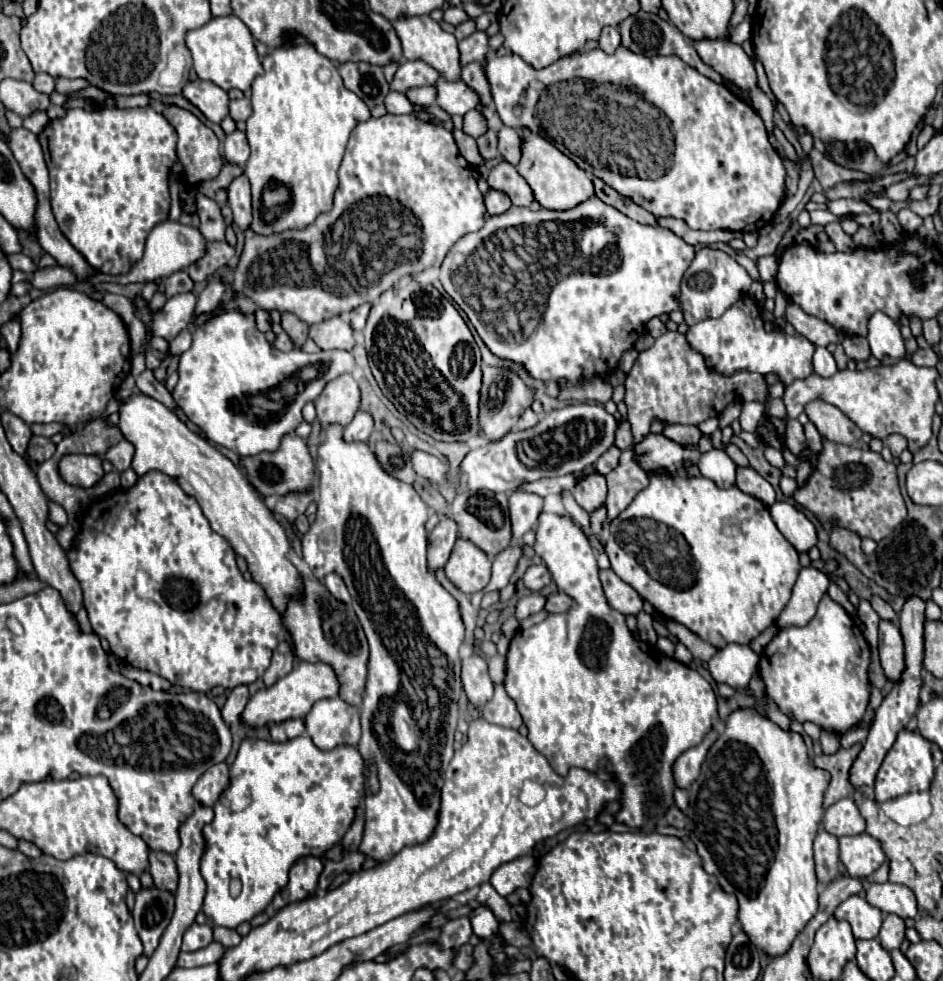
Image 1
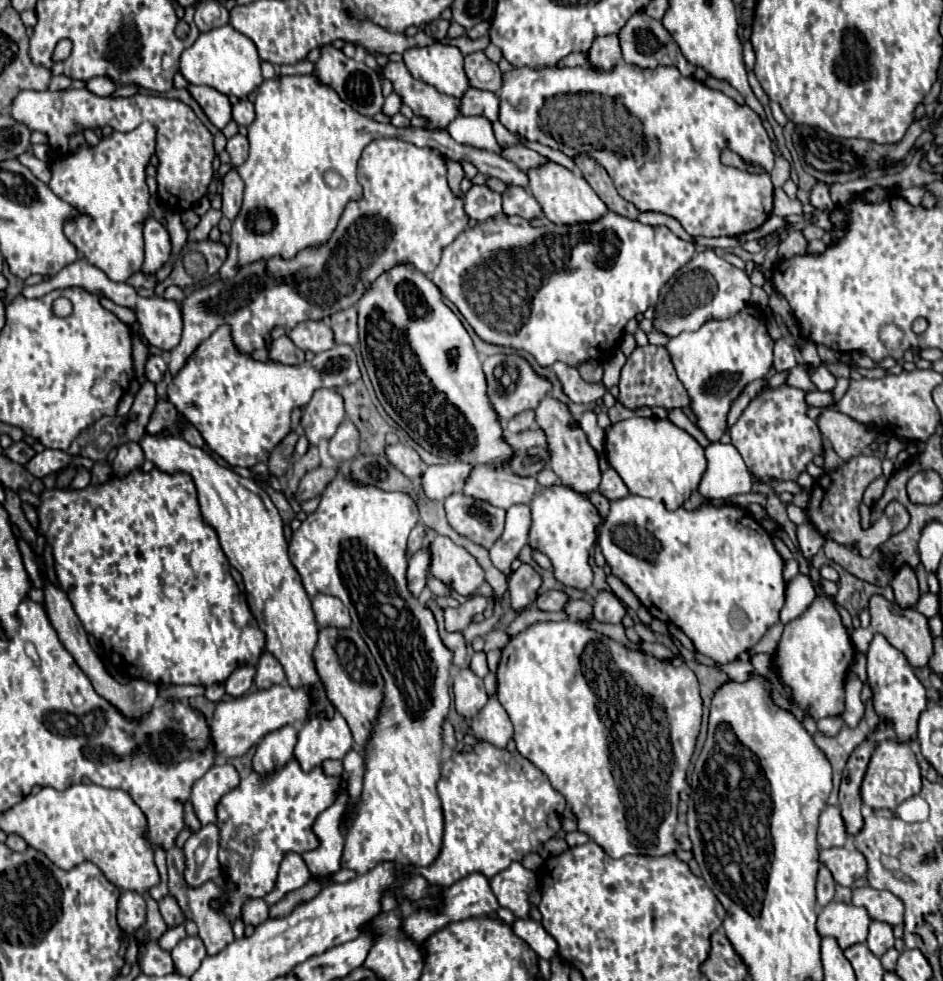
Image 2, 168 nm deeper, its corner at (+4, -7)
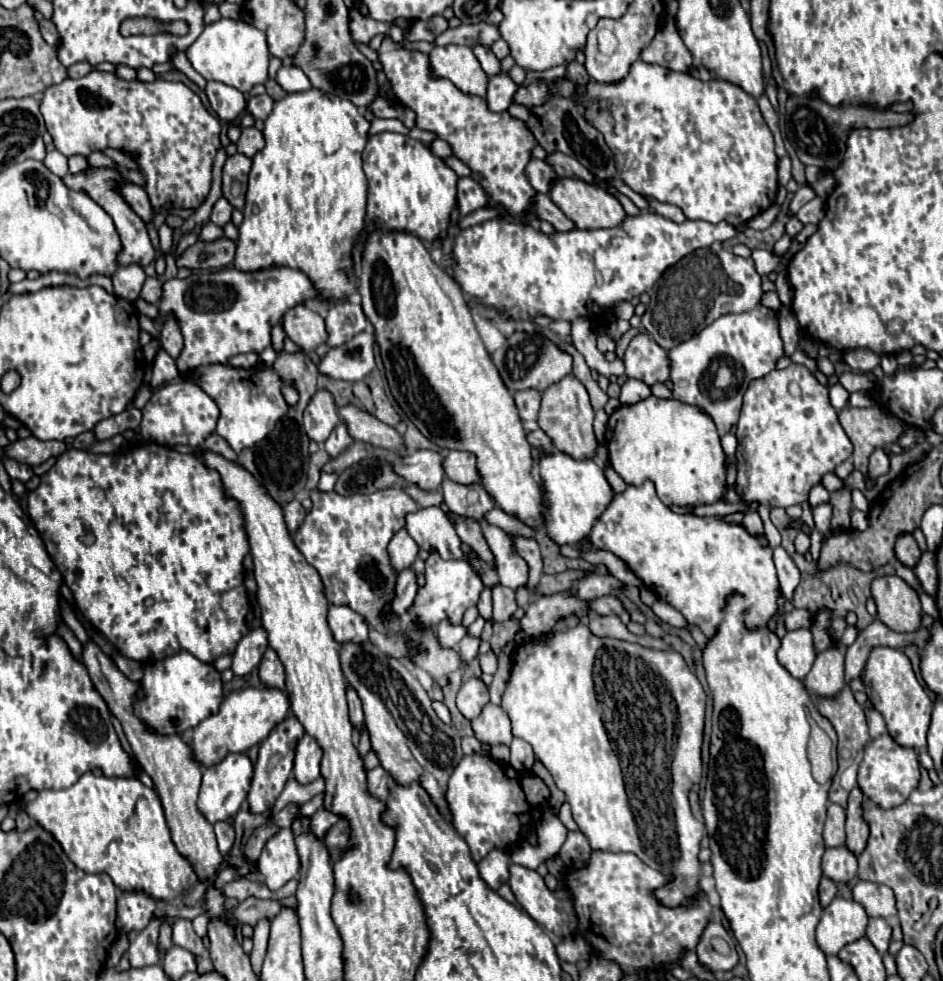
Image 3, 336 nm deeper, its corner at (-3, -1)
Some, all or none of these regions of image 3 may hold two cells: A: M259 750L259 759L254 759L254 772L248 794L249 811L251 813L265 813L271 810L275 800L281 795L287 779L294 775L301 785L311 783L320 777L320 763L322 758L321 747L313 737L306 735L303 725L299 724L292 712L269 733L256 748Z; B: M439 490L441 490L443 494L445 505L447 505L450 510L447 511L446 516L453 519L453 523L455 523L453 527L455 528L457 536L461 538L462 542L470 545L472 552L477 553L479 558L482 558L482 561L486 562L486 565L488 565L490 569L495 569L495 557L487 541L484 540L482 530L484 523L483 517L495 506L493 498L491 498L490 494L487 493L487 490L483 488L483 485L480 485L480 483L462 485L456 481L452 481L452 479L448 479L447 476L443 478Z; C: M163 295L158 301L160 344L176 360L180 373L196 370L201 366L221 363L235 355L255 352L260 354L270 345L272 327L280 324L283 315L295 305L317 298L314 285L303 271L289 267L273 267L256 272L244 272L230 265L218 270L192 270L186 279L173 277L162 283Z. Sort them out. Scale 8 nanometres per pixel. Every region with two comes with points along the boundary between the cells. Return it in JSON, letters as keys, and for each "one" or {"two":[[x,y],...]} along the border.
{"A":{"two":[[305,733],[296,742],[294,748],[292,774]]},"B":{"two":[[450,510],[457,515],[465,515],[482,523]]},"C":{"two":[[159,327],[169,316],[172,316],[176,321],[183,338],[183,346],[176,360]]}}

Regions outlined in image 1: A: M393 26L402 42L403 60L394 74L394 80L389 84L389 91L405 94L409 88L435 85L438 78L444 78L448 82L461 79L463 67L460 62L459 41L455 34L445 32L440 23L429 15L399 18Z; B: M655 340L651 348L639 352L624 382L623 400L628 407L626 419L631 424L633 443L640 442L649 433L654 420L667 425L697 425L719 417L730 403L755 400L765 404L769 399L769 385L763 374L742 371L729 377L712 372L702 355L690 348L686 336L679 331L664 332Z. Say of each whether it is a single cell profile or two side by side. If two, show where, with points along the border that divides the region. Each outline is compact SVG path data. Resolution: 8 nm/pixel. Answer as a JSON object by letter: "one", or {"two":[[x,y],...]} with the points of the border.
{"A":{"two":[[403,60],[420,59],[427,63],[441,77]]},"B":"one"}

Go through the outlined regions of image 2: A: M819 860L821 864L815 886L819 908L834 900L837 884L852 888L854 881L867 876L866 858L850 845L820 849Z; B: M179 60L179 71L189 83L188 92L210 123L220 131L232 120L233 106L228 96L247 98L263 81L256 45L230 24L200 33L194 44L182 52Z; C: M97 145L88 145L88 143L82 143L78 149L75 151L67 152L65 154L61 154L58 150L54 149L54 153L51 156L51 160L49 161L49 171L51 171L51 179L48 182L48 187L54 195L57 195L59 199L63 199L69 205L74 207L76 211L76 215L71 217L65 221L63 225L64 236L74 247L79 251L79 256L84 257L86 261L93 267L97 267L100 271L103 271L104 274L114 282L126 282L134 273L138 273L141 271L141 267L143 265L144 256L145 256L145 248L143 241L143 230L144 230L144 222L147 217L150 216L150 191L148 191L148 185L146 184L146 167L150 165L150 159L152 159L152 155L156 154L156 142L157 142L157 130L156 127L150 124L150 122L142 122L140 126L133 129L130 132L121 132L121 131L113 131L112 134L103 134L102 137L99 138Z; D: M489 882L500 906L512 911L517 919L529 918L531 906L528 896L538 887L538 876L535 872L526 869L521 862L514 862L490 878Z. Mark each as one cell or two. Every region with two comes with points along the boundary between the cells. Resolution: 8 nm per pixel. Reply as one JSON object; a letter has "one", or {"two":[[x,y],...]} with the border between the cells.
{"A":{"two":[[821,863],[828,869],[836,884]]},"B":{"two":[[189,84],[211,86],[227,96]]},"C":"one","D":"one"}

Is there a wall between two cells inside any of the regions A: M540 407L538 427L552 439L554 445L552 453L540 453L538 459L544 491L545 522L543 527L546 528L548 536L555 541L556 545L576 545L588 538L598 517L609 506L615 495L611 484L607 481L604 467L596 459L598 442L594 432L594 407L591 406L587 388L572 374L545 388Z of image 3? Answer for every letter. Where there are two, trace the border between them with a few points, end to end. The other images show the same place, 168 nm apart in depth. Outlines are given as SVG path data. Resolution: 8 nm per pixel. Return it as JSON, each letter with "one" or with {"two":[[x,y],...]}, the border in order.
{"A":{"two":[[554,450],[561,450],[574,458],[590,456],[595,459]]}}

